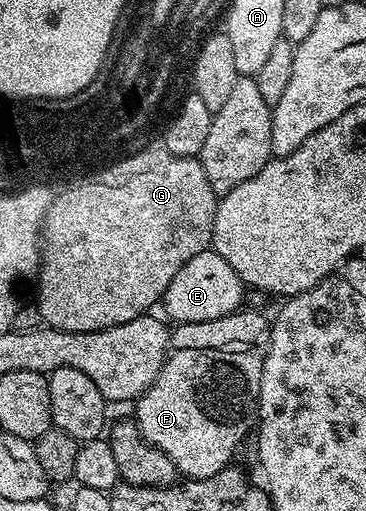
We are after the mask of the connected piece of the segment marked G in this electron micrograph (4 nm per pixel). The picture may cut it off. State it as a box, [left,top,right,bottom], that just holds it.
[40,149,218,332]

